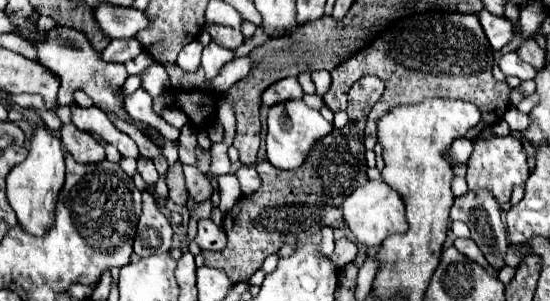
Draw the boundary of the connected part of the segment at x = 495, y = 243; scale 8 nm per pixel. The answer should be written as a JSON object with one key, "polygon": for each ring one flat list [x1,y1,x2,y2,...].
{"polygon":[[481,188,477,192,469,190,467,194,455,198,455,204,451,206,451,220,461,220,469,226,473,242,479,246,479,250,483,252,487,262,493,266,493,270,501,270,505,266,503,254,507,250,507,232,505,232,503,220,501,220,501,204,495,200,491,190,487,190,487,188]]}

